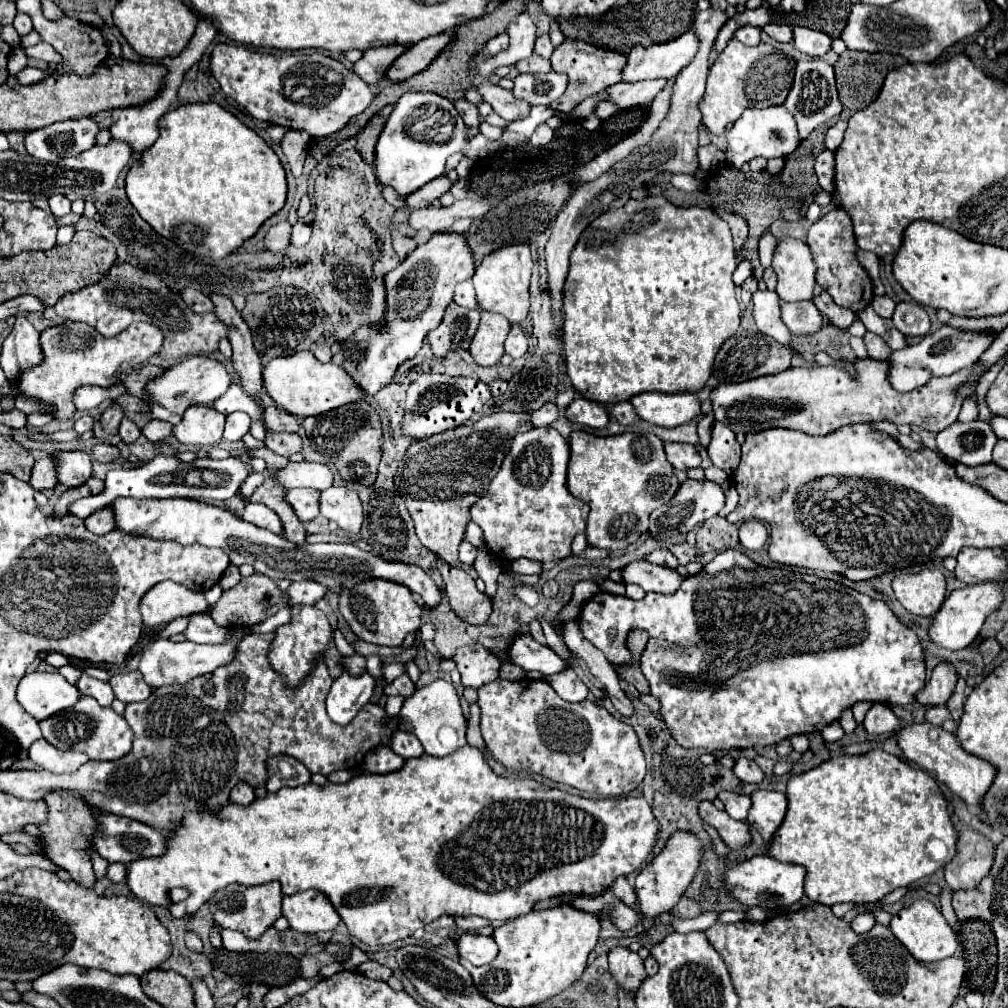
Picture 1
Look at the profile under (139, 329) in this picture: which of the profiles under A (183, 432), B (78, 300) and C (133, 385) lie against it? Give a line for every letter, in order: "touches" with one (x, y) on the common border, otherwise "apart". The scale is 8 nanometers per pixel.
A: apart
B: touches (122, 330)
C: touches (131, 370)

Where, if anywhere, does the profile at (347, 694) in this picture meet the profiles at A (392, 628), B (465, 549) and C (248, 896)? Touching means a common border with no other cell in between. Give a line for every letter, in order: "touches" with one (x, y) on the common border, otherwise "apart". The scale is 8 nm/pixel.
A: apart
B: apart
C: apart

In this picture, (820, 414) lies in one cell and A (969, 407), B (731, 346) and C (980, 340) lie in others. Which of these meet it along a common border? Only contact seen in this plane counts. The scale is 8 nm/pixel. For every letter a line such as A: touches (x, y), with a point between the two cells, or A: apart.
A: touches (960, 410)
B: touches (755, 378)
C: touches (924, 384)

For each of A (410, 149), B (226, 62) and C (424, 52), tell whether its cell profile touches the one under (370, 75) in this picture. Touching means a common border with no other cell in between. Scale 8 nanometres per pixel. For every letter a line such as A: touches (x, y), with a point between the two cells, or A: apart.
A: apart
B: touches (360, 76)
C: touches (393, 61)

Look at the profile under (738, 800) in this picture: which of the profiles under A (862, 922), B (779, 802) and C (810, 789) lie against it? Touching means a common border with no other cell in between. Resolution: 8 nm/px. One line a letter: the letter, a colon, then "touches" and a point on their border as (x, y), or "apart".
A: apart
B: touches (750, 807)
C: apart

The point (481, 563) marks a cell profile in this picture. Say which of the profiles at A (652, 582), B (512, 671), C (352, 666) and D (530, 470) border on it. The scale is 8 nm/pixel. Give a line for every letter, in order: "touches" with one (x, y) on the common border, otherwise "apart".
A: apart
B: apart
C: apart
D: touches (493, 553)

